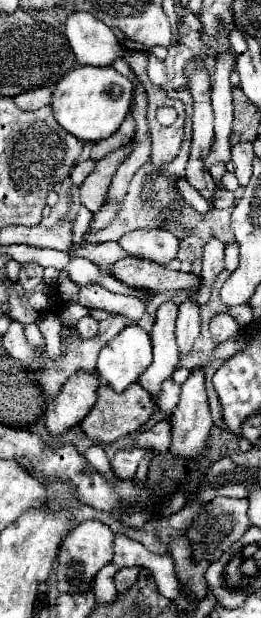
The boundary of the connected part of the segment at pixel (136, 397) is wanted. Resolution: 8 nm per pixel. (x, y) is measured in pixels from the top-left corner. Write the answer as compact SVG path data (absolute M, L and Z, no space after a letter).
M138 383L130 385L122 393L116 393L110 387L98 387L98 399L90 409L90 413L84 417L84 421L80 423L80 427L86 433L86 437L92 439L94 443L114 443L134 433L140 425L144 425L150 419L154 411L156 411L156 401L150 401L150 395L146 395L146 391Z

